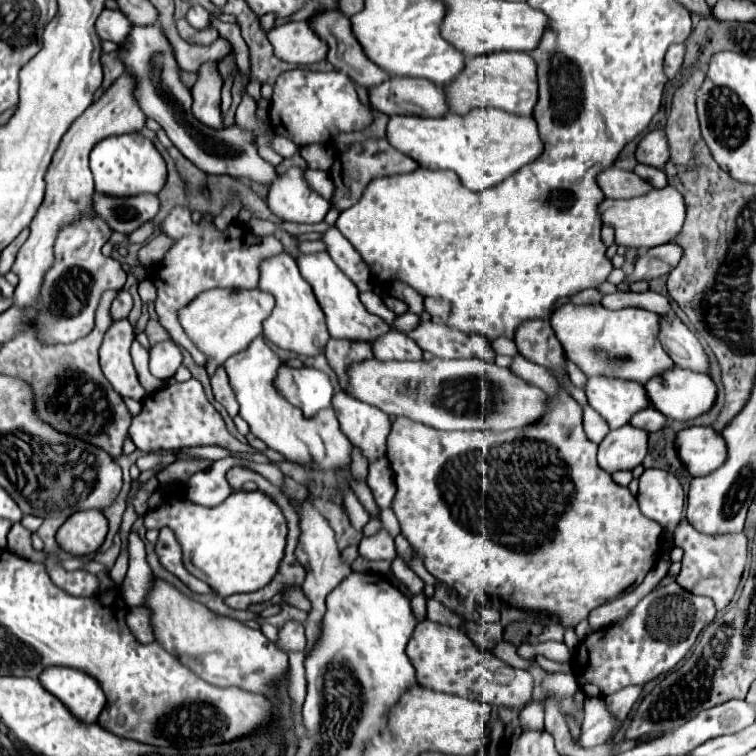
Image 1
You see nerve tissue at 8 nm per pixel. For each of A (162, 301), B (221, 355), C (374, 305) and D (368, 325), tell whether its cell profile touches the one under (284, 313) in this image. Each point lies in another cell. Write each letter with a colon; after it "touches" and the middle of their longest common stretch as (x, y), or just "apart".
A: touches (262, 262)
B: touches (272, 308)
C: apart
D: touches (315, 298)

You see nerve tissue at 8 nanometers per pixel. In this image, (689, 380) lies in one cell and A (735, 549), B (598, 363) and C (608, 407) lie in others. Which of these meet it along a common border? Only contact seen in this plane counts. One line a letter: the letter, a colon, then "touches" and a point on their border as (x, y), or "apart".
A: apart
B: touches (658, 374)
C: touches (647, 395)

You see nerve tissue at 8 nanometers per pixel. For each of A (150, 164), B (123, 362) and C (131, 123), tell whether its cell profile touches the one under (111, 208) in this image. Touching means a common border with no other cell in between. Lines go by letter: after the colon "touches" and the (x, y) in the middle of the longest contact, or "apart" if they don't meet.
A: touches (126, 196)
B: apart
C: touches (92, 202)

